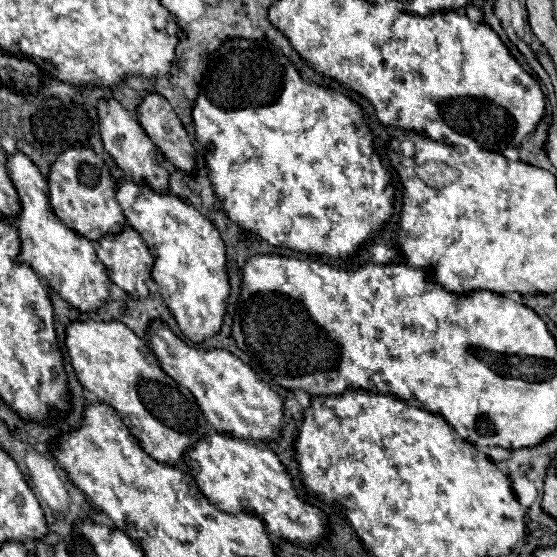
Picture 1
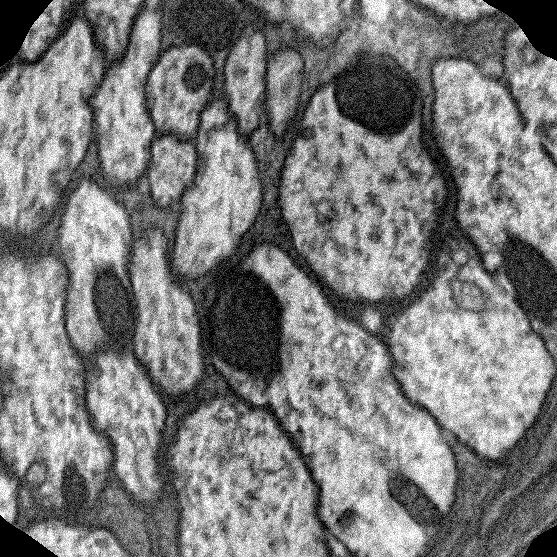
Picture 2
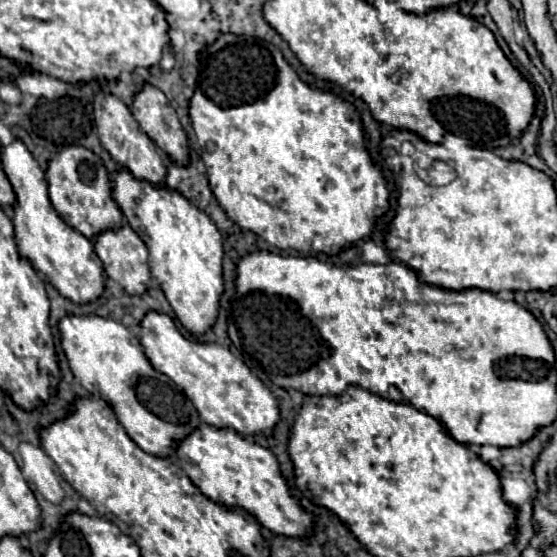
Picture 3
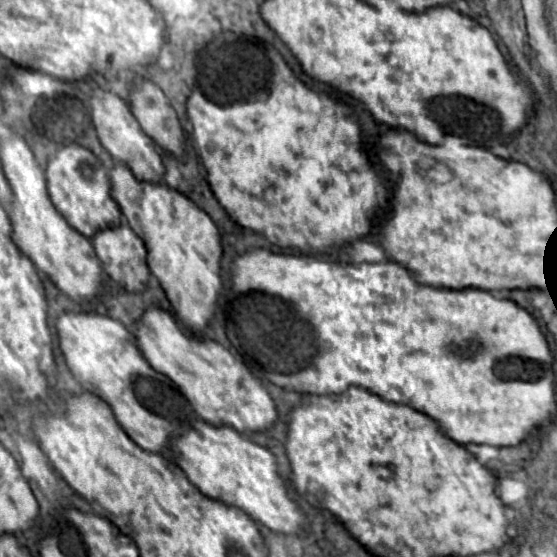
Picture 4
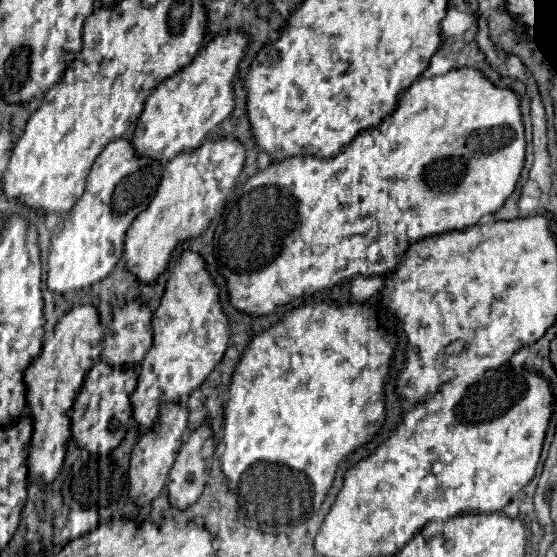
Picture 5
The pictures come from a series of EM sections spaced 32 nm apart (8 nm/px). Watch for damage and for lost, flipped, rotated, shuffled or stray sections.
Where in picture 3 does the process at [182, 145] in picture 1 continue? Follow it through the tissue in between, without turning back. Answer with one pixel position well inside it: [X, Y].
[152, 110]

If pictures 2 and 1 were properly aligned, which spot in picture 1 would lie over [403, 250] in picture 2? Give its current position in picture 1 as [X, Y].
[358, 179]

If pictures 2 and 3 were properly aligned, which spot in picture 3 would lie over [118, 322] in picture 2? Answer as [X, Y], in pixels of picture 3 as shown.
[180, 413]

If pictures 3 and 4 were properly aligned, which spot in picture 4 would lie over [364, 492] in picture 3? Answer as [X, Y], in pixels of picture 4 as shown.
[364, 492]

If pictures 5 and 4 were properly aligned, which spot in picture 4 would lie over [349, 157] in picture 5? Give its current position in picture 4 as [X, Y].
[374, 382]

